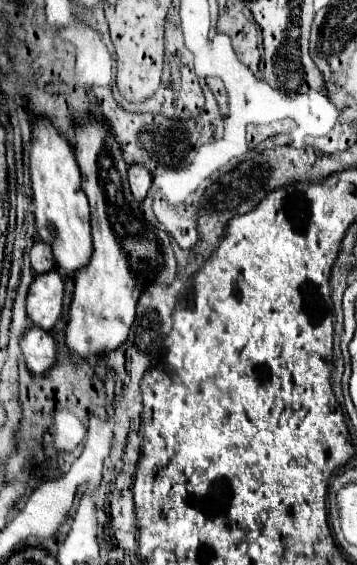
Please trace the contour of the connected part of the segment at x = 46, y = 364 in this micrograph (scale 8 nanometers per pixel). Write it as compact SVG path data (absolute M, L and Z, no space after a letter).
M29 328L21 340L21 350L27 366L33 374L45 374L57 358L57 344L53 336L43 328Z

